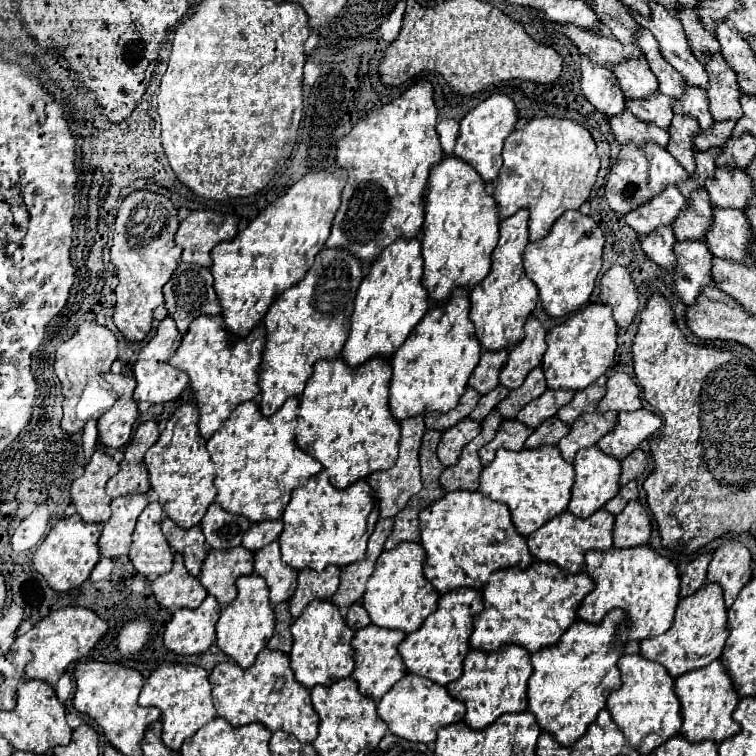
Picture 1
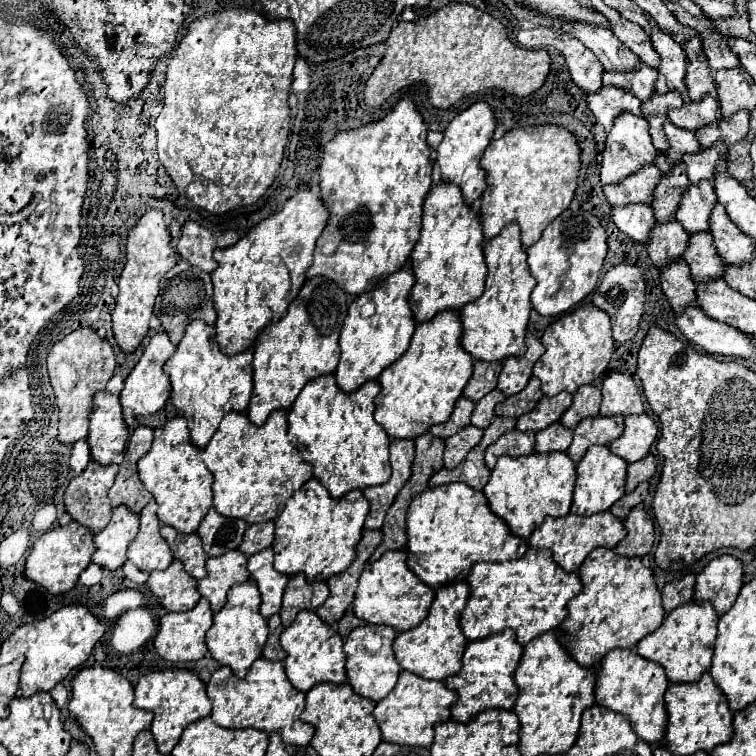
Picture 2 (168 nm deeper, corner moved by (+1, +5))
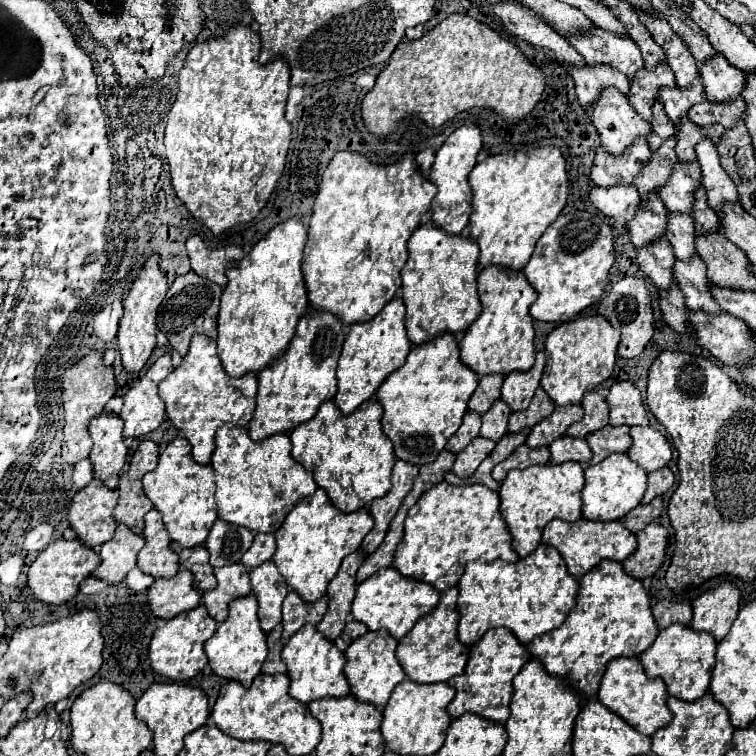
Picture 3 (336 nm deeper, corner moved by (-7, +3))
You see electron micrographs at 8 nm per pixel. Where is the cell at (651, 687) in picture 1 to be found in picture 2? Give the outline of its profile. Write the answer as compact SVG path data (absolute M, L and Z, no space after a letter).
M612 650L598 668L596 704L624 714L630 720L630 726L636 736L640 736L640 740L648 744L654 744L664 738L668 726L668 714L664 706L664 692L668 684L670 682L660 664L644 660L634 650Z

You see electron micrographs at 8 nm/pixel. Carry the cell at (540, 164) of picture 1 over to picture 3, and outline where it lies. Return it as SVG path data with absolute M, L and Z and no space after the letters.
M532 148L514 154L488 156L468 176L472 186L470 240L482 248L478 266L500 266L520 272L550 222L560 216L568 200L566 160L558 148Z

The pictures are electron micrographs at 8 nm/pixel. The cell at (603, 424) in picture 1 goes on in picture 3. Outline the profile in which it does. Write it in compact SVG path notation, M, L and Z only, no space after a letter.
M606 426L598 432L588 434L586 438L588 446L594 452L594 458L590 460L590 464L598 464L604 458L608 458L614 452L628 452L628 448L632 446L632 438L630 438L630 428L628 426Z

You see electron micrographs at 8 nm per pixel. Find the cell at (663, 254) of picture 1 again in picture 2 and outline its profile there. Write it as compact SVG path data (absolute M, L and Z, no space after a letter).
M630 204L628 208L612 208L614 224L640 244L648 244L650 230L656 226L654 210L646 204Z

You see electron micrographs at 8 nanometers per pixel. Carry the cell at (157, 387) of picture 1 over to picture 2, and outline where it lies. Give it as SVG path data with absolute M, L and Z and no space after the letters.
M158 332L150 338L150 344L146 346L140 362L132 368L132 372L128 374L124 382L124 392L120 392L124 416L148 416L160 410L168 402L172 394L172 384L170 384L168 374L164 372L164 362L174 354L174 348L176 346L170 342L166 332Z

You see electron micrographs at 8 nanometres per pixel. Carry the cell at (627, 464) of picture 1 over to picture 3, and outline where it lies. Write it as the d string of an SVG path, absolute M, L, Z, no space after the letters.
M670 468L650 472L648 474L648 490L644 494L644 504L652 502L656 496L666 494L672 486L674 486L674 474L670 472Z

